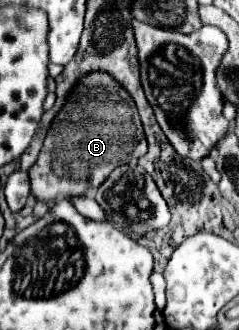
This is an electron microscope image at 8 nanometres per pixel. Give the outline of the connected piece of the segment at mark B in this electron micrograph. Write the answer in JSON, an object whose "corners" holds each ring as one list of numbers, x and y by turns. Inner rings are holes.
{"corners":[[91,71,81,77,53,117,39,159,29,171,31,191,41,201,85,195,91,187,99,187,115,167,147,153,145,133,131,95,105,71]]}

